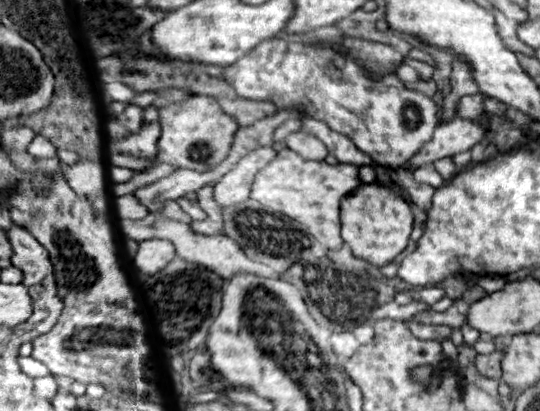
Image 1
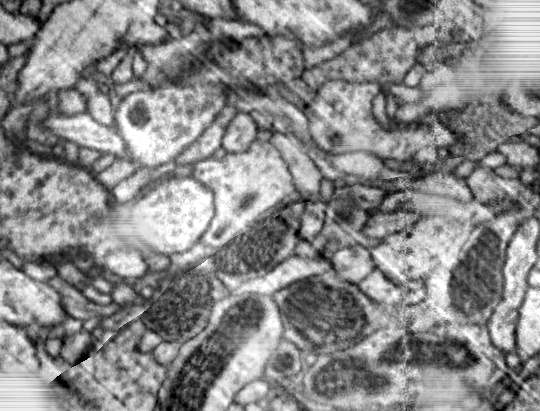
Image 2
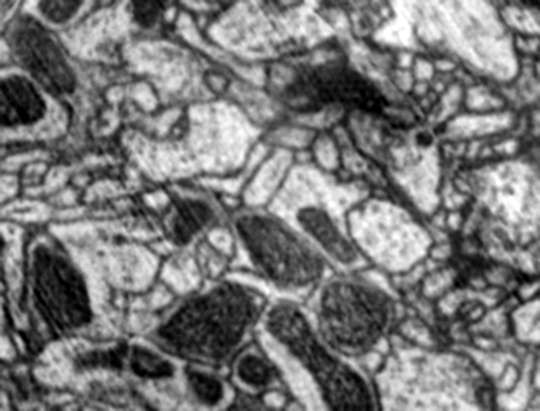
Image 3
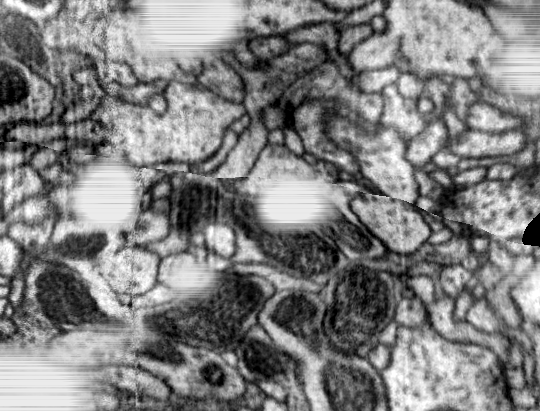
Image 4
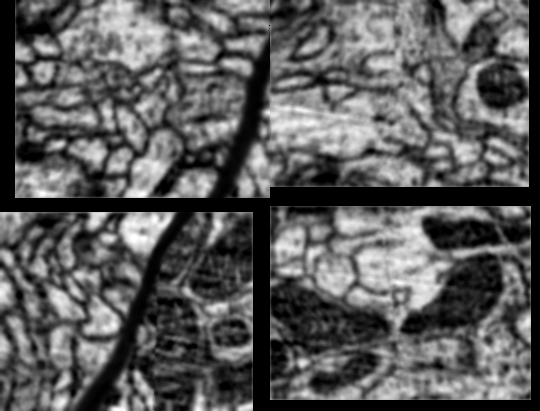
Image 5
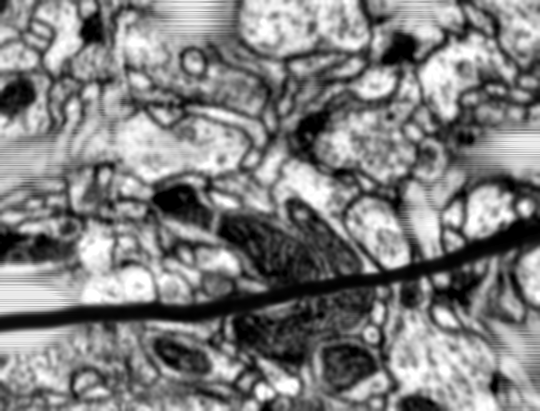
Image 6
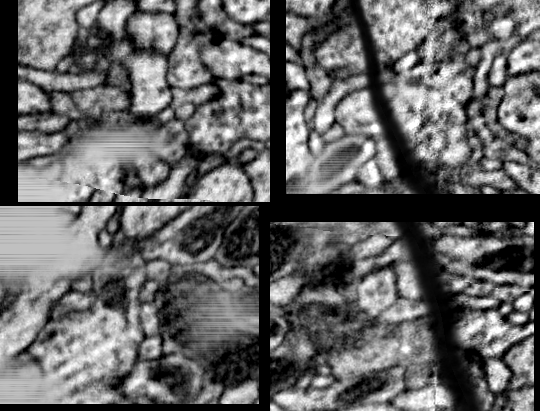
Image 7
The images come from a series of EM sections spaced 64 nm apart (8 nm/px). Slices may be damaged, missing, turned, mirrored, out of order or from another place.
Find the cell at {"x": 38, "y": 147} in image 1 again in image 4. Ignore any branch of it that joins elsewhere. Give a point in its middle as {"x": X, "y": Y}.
{"x": 44, "y": 158}

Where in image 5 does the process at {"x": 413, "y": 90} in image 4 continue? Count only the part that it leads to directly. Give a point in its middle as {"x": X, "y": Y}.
{"x": 148, "y": 81}

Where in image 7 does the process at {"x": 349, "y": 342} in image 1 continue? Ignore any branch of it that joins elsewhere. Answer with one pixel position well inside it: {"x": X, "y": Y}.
{"x": 149, "y": 350}

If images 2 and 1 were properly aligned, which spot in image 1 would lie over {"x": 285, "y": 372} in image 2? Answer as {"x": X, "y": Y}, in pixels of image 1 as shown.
{"x": 202, "y": 383}

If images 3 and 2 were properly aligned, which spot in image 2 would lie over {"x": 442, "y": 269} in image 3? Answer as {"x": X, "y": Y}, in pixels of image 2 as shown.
{"x": 121, "y": 248}

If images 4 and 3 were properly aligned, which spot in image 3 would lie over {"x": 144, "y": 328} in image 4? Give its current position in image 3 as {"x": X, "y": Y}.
{"x": 140, "y": 341}

